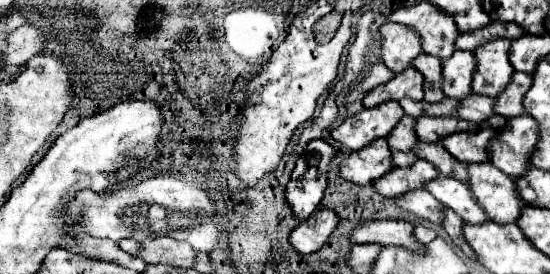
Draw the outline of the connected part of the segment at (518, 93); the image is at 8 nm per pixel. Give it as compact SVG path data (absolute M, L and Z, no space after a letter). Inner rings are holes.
M514 72L508 88L496 98L494 112L504 118L516 118L516 114L526 114L524 110L524 94L532 84L532 76L524 72Z

